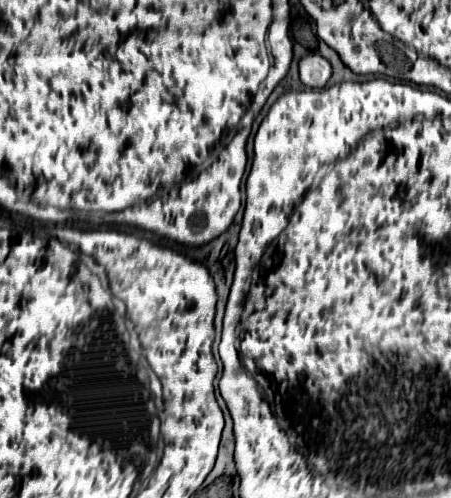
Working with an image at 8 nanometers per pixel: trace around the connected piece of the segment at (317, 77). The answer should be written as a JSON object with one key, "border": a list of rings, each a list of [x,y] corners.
{"border":[[[307,54],[299,60],[299,78],[309,88],[323,88],[331,78],[331,64],[321,54]]]}

